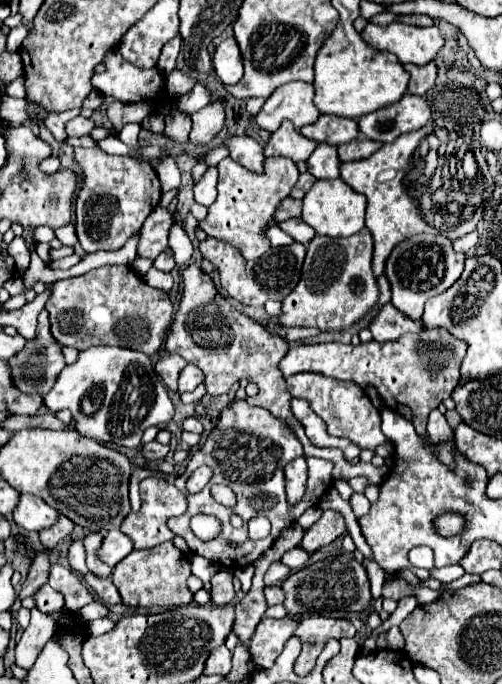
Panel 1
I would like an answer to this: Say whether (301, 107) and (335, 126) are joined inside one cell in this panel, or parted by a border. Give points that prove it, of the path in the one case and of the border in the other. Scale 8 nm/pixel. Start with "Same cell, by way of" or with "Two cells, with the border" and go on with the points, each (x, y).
Two cells, with the border (300, 130), (302, 127), (305, 127), (306, 125), (311, 125), (312, 123), (315, 123), (317, 121), (317, 118), (320, 117), (321, 114)

